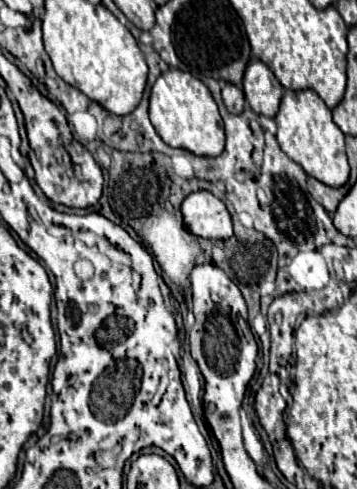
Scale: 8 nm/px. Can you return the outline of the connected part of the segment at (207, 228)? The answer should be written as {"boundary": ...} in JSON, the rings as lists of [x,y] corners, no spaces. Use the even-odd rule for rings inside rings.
{"boundary":[[[209,191],[189,193],[181,205],[185,227],[203,239],[229,239],[233,235],[231,215],[225,203]]]}

